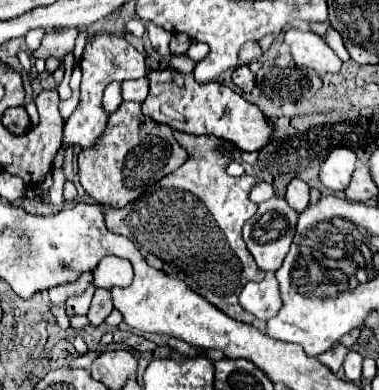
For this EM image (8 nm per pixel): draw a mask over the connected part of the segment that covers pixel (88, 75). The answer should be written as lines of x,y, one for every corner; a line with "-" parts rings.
97,33
87,41
79,67
83,71
81,97
79,97
77,109
73,111
73,115
65,125
63,143
71,143
71,145
79,143
83,149
89,149
91,145
95,145
99,137
103,137
103,129
107,129
109,113
103,109
103,89
113,81
139,79
141,73
147,73
147,67
145,67
145,57
133,45
129,45
125,39
111,37
107,33

